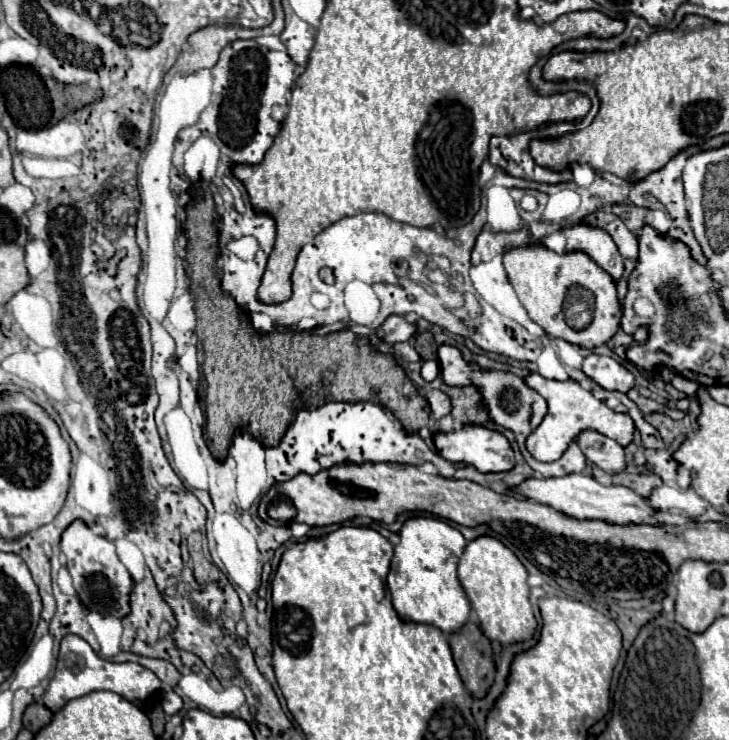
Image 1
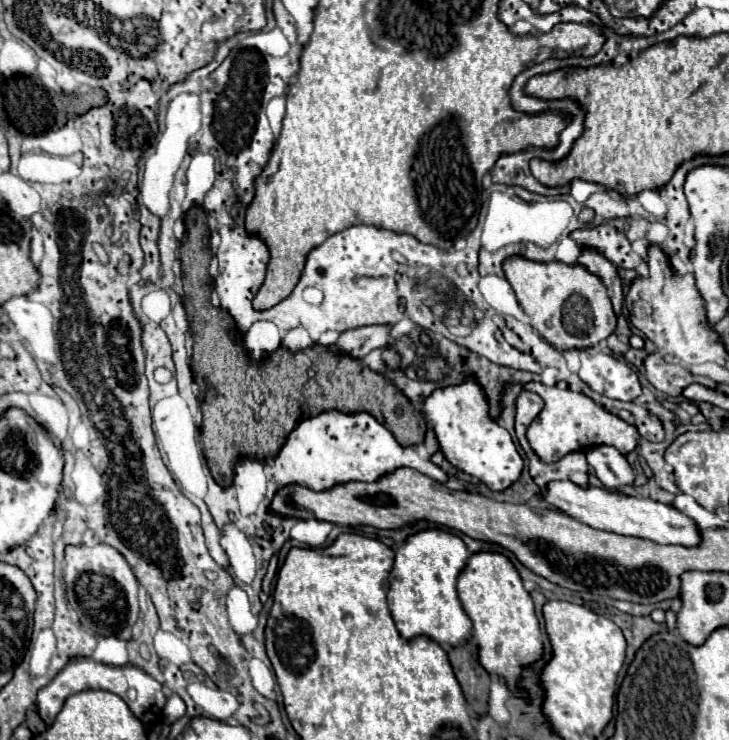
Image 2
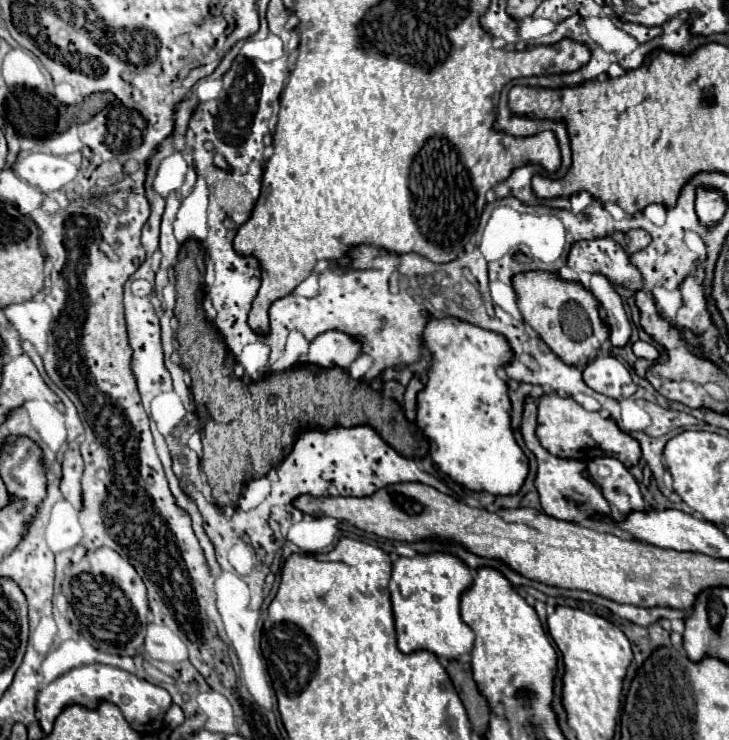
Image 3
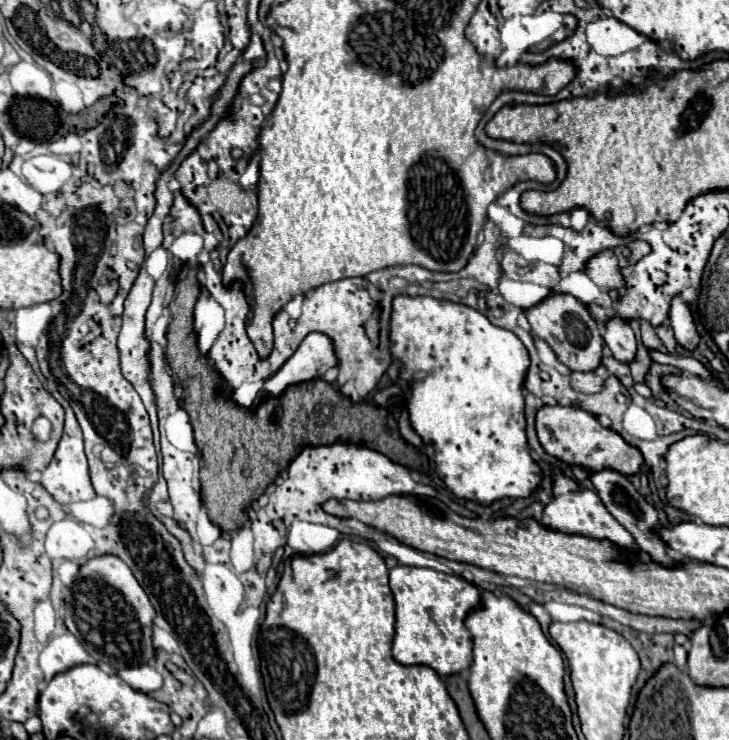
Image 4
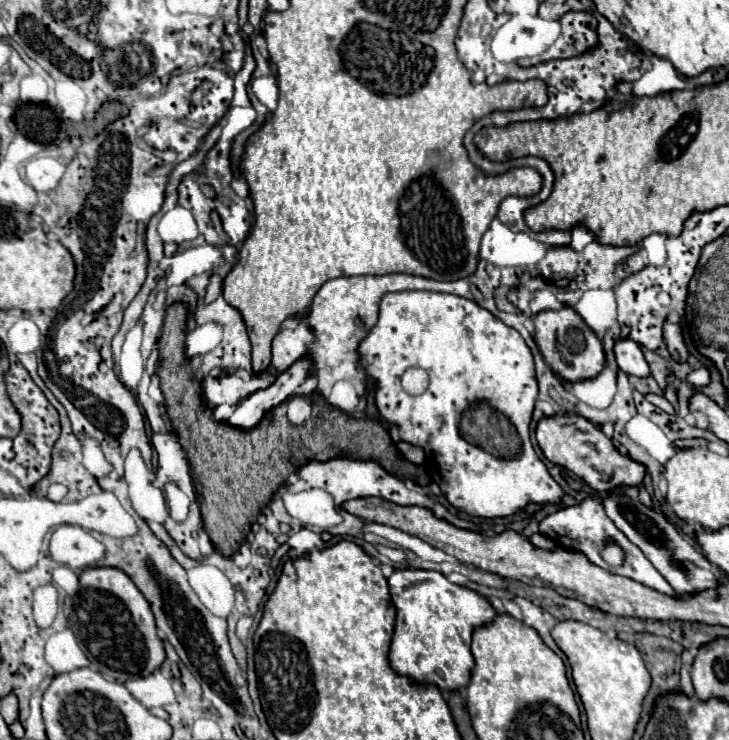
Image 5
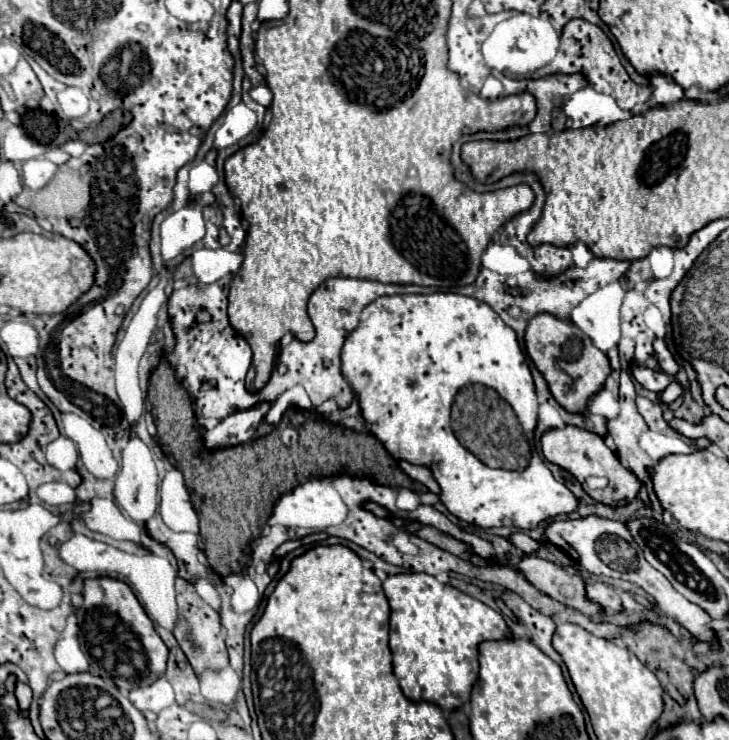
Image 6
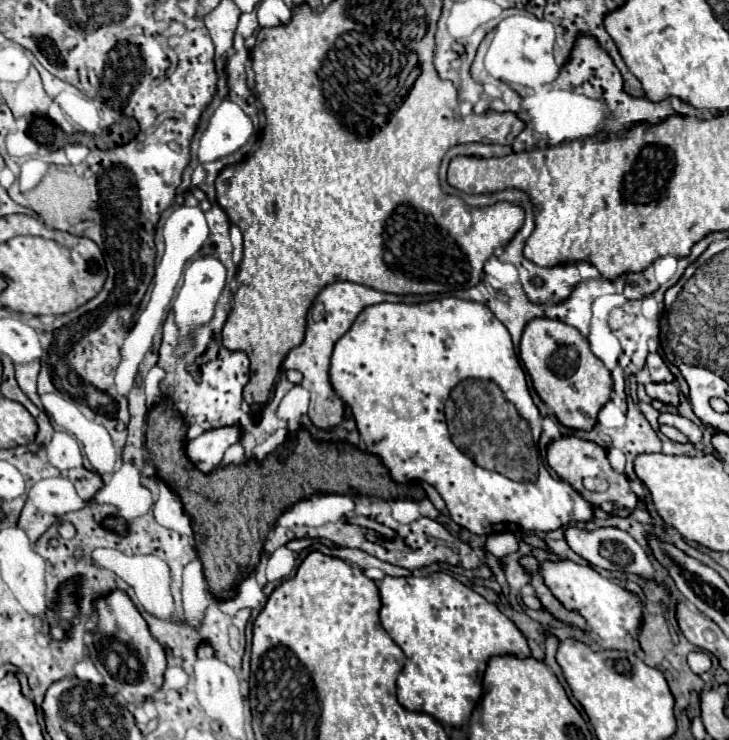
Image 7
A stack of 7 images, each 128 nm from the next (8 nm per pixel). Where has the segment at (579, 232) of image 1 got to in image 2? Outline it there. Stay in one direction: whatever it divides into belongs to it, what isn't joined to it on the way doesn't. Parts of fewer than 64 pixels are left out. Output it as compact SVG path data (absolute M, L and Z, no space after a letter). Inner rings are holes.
M584 246L580 250L578 262L584 264L592 274L596 274L604 282L604 286L608 288L608 296L614 304L614 310L616 314L620 314L624 294L622 294L622 282L618 276L618 268L598 248L592 248L592 246Z

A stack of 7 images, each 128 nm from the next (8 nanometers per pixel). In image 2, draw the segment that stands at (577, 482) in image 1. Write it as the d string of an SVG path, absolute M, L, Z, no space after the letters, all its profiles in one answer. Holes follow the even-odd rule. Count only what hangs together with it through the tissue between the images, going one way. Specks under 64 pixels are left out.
M556 480L546 486L542 498L560 512L588 524L592 528L608 530L622 536L638 536L658 544L680 544L680 546L696 546L700 542L698 526L688 516L680 514L674 506L654 502L642 496L628 496L622 492L608 492L608 488L598 486L584 486L572 484L570 480Z

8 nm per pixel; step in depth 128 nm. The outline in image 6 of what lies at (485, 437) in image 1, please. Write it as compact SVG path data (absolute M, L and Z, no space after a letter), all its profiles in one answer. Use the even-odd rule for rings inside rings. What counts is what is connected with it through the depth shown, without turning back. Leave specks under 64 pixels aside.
M452 292L396 294L376 298L366 308L366 318L344 342L342 372L350 380L354 394L360 398L362 416L366 422L370 422L370 432L396 460L402 458L410 464L422 464L430 468L436 482L440 484L442 504L460 520L482 528L516 526L526 530L538 526L538 522L546 518L570 514L576 510L578 500L574 494L566 488L566 484L554 480L552 472L540 458L532 458L528 468L522 472L490 468L482 464L470 450L466 450L452 432L452 402L458 390L466 384L484 384L496 390L514 408L526 435L532 435L537 425L538 400L526 356L518 344L516 332L506 326L488 304ZM410 382L416 382L416 388L412 388Z

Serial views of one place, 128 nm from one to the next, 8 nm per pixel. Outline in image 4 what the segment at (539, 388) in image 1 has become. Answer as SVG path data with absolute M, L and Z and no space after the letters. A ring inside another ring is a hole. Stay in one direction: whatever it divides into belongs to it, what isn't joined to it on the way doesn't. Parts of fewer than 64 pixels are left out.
M542 406L536 414L536 432L538 432L538 440L542 444L542 448L570 464L570 466L582 466L586 470L602 470L602 468L614 468L626 476L638 474L640 466L644 462L640 450L632 444L628 444L618 432L610 430L610 428L602 428L602 424L598 422L598 418L582 408L574 408L574 406Z

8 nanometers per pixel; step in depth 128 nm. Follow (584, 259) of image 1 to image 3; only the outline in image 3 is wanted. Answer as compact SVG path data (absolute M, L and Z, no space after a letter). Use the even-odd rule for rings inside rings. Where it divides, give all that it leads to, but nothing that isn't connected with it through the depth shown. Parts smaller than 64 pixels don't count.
M530 270L512 278L512 286L518 294L518 308L522 318L538 332L548 348L566 364L586 364L596 358L600 346L610 336L608 324L600 318L600 304L596 296L580 282L562 280L556 272Z

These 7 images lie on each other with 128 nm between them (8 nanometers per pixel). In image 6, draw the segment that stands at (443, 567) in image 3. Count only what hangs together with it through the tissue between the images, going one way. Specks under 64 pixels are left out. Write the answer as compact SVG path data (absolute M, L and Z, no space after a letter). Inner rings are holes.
M424 572L388 576L384 580L384 592L392 608L390 650L394 674L402 686L402 692L414 702L430 700L444 710L454 710L466 704L470 700L470 690L478 678L478 644L482 640L502 640L510 636L504 618L484 602L460 592L458 588L442 584L434 576Z

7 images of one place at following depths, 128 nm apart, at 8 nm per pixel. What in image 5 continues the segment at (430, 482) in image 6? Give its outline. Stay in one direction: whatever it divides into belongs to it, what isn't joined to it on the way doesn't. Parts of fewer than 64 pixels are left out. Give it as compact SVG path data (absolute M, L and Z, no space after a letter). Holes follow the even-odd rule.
M398 442L396 446L398 446L398 450L400 450L410 462L422 464L422 460L424 460L424 450L422 450L420 446L414 446L414 444L408 444L408 442Z

